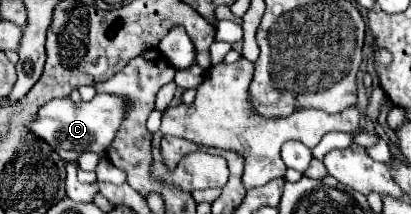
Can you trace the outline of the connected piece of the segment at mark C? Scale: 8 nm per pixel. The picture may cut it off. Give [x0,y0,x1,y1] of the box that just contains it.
[28,93,126,161]

